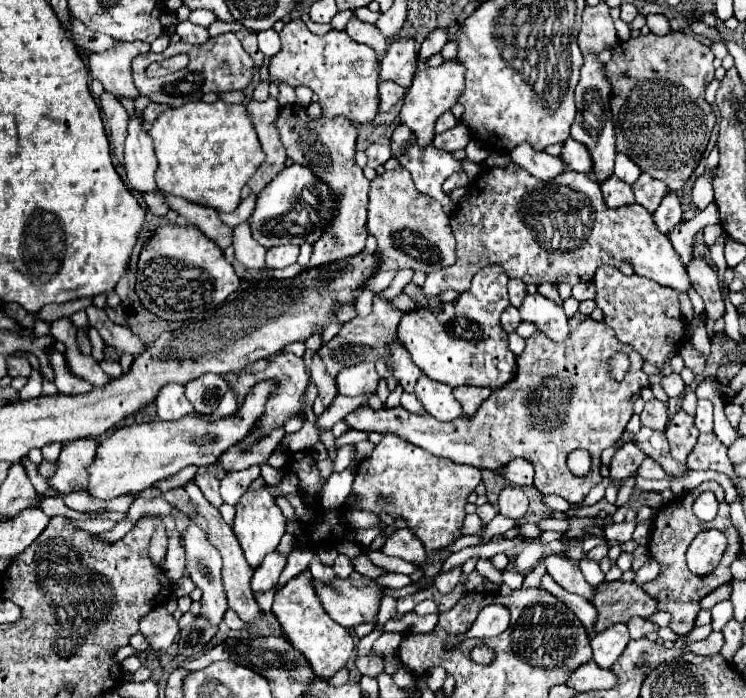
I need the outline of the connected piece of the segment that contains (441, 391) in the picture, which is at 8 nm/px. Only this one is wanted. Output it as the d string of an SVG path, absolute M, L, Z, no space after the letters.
M421 376L421 380L415 386L415 394L425 404L425 410L441 422L449 422L465 416L461 404L453 396L453 390L441 382Z

